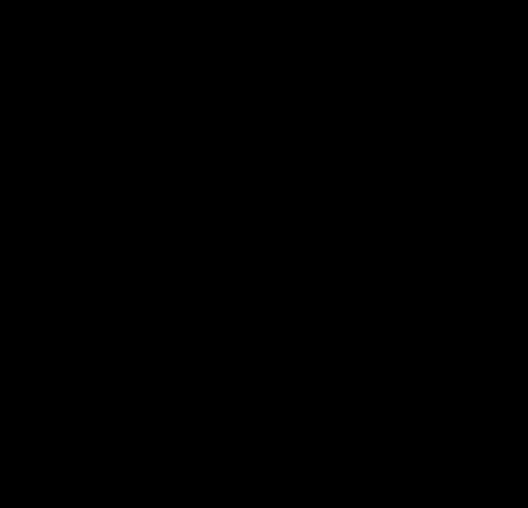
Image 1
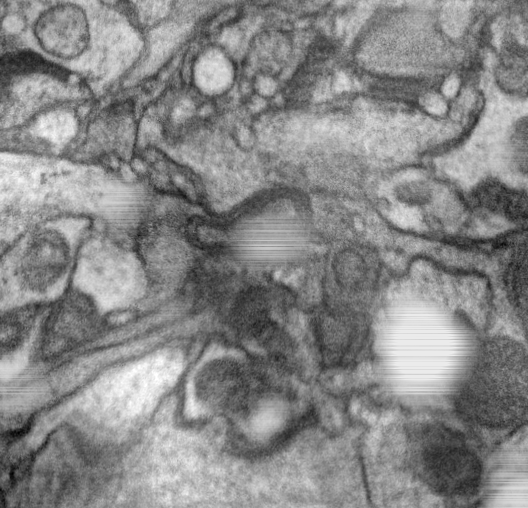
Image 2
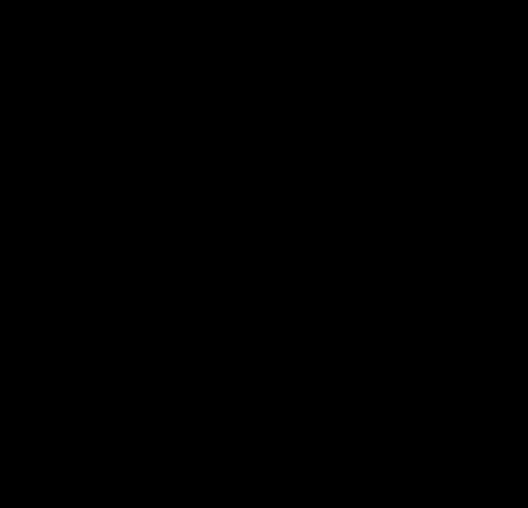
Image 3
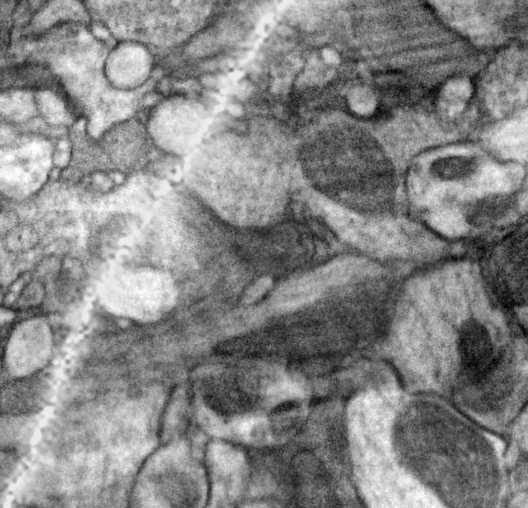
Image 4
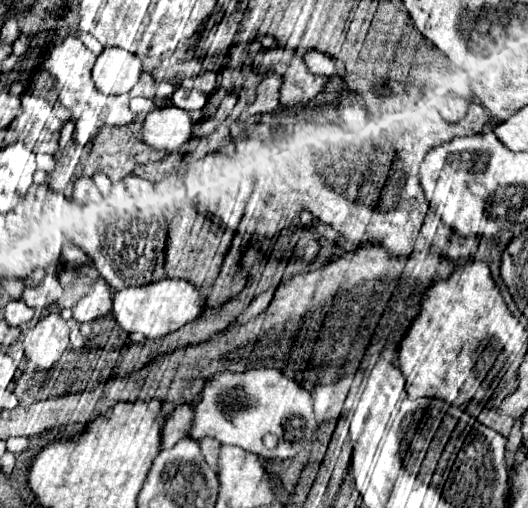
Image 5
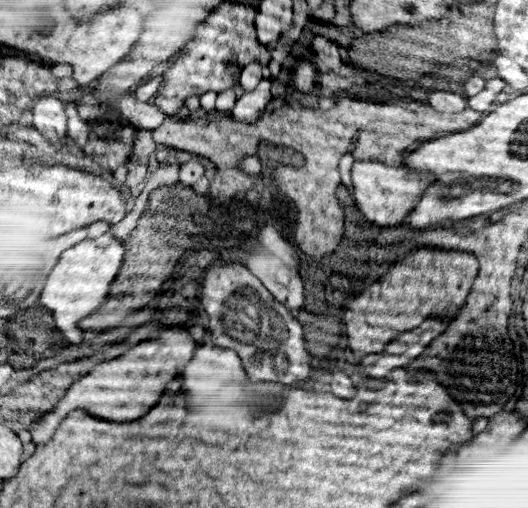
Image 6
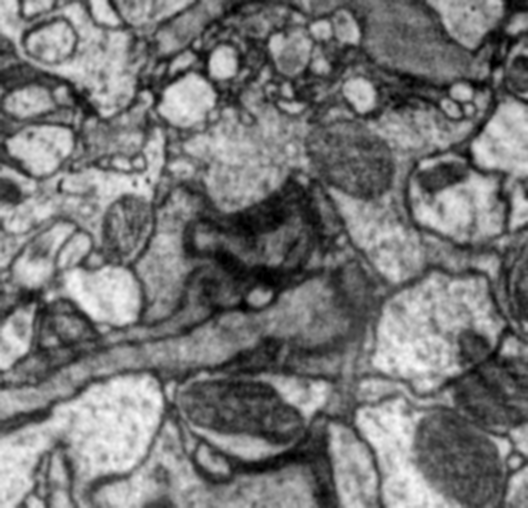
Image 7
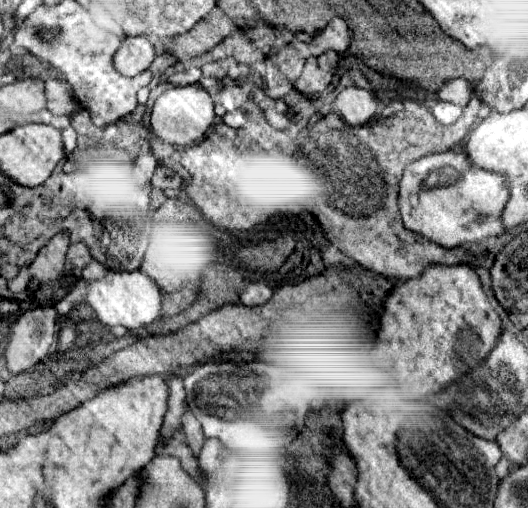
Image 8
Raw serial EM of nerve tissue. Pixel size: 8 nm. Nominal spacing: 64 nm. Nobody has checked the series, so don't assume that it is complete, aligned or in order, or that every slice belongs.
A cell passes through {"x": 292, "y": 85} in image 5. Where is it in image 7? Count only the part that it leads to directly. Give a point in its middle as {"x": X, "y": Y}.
{"x": 322, "y": 66}

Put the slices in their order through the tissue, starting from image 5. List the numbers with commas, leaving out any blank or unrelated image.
5, 4, 8, 7, 2, 6

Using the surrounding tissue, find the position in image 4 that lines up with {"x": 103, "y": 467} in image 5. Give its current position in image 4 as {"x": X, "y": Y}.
{"x": 94, "y": 465}

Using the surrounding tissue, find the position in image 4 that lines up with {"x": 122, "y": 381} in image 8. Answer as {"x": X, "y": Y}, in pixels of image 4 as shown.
{"x": 126, "y": 372}

